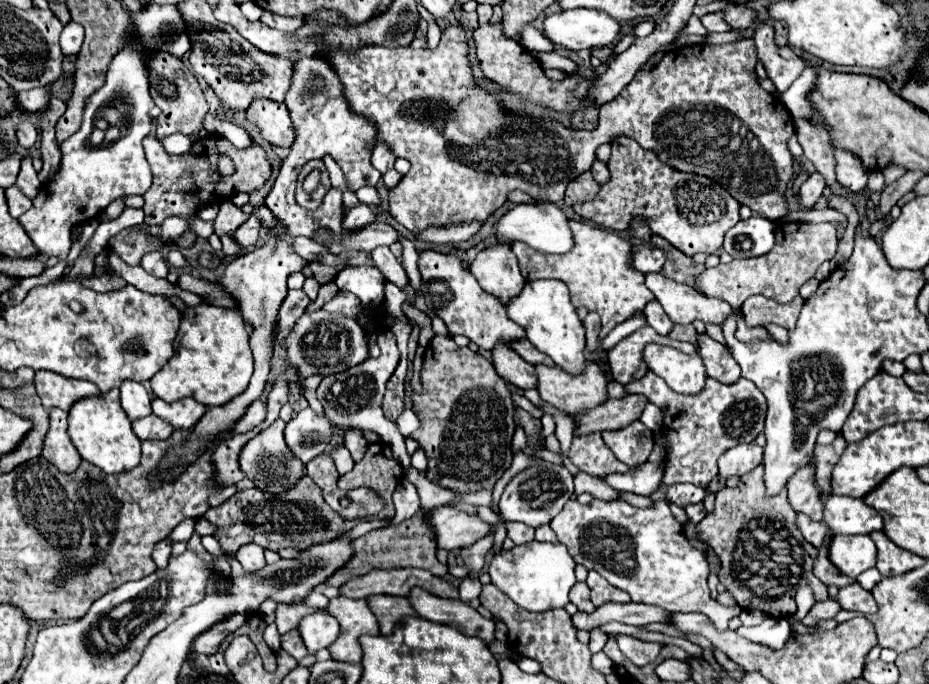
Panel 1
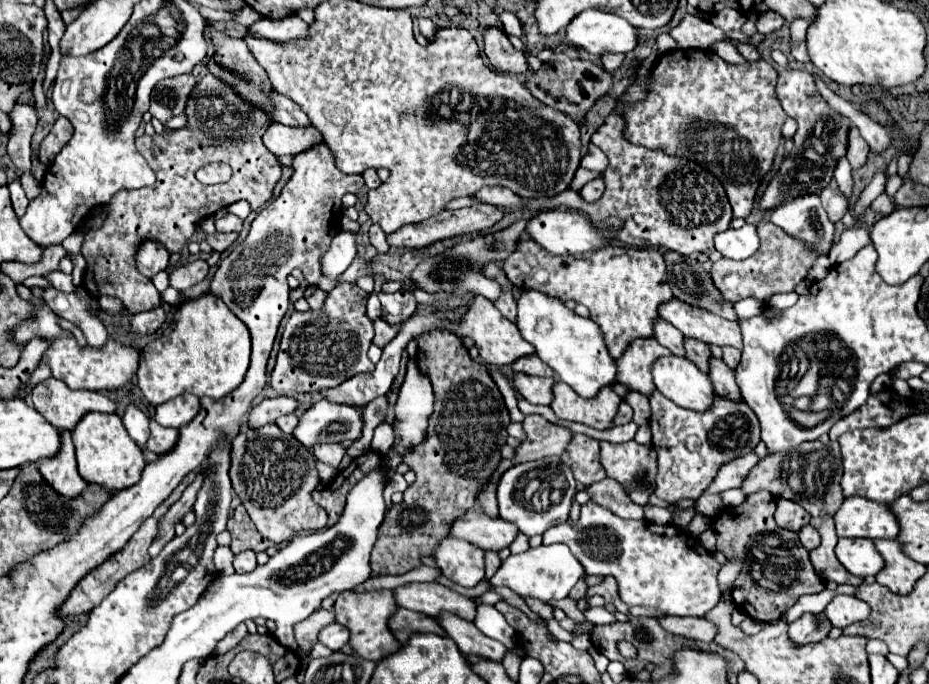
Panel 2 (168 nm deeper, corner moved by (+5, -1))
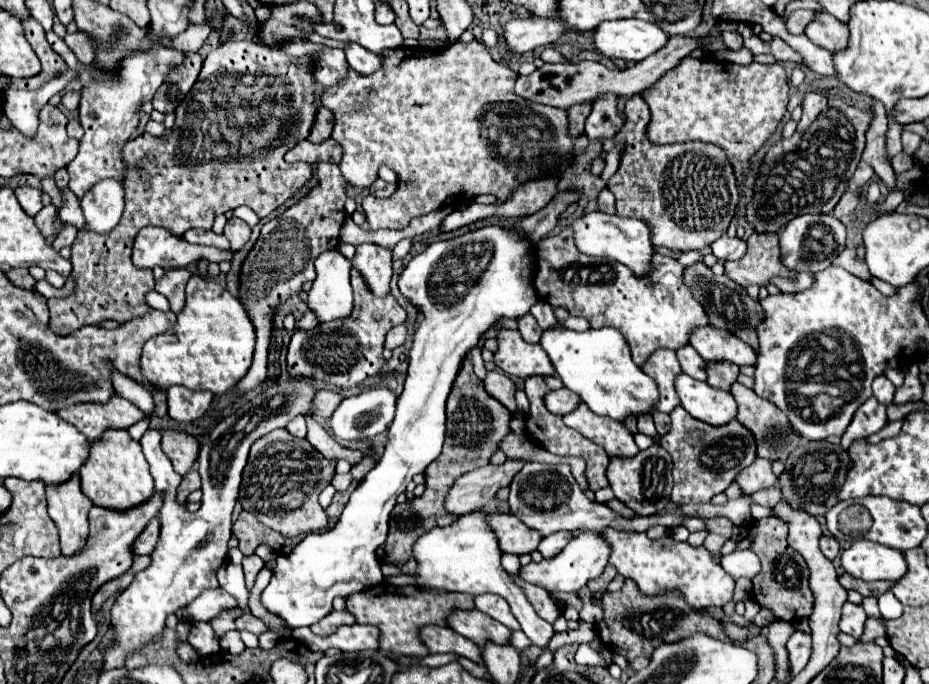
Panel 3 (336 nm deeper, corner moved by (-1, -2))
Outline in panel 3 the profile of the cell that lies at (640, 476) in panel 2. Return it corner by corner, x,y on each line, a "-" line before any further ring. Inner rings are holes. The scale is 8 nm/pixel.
653,444
647,450
641,450
633,458
611,458
609,468
607,468
607,480
617,500
625,502
637,514
649,516
663,510
665,504
669,502
669,494
673,488
671,470
673,470
671,456
661,446

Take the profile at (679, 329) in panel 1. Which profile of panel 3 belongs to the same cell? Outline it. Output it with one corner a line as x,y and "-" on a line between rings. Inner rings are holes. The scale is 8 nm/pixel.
707,362
707,382
721,390
729,390
729,386
737,380
739,366
731,362

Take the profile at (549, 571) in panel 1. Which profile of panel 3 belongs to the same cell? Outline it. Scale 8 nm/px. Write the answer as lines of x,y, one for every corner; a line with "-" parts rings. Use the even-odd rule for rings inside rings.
583,532
575,540
571,540
557,556
521,566
519,578
529,584
545,588
547,592
579,592
589,580
597,578
603,572
603,568
607,566
607,558
609,558
609,544
597,534

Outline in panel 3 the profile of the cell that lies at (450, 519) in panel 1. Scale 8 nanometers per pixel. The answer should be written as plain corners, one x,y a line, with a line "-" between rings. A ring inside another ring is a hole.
491,512
485,516
485,522
489,522
489,528
497,534
501,552
509,554
529,554
537,548
541,534
533,528
527,528
517,516
503,514
503,512

